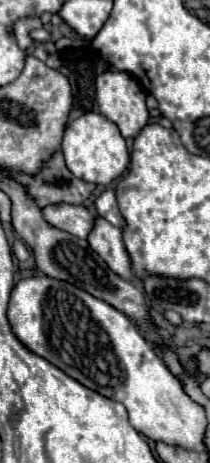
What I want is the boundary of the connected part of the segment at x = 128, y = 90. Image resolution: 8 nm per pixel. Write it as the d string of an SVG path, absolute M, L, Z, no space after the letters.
M106 71L96 79L100 113L118 125L122 137L136 137L148 123L146 93L128 73Z

